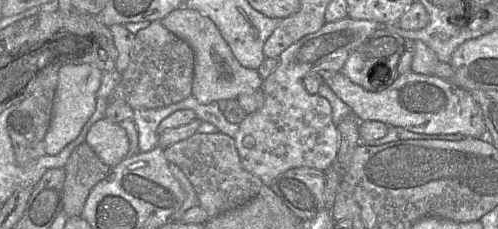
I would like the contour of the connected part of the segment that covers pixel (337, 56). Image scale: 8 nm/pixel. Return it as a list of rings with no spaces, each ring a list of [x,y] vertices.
[[[348,16],[338,21],[326,22],[320,30],[304,36],[280,54],[277,67],[263,80],[264,103],[262,107],[246,115],[239,124],[238,132],[234,137],[238,155],[245,170],[259,177],[264,185],[269,187],[277,176],[289,169],[309,167],[325,172],[336,161],[338,130],[332,120],[331,105],[318,93],[309,93],[303,85],[303,79],[313,72],[342,72],[345,61],[353,50],[382,27],[384,24],[376,21],[356,20]]]

